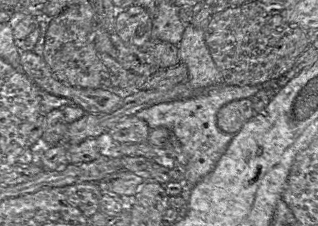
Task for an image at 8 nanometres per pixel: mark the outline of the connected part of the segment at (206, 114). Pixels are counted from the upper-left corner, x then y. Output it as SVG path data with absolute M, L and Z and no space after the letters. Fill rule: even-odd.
M292 67L282 76L253 86L235 86L225 83L203 89L192 98L159 103L138 111L135 115L144 120L150 129L166 127L183 146L188 155L188 164L184 179L185 187L192 188L206 175L213 171L221 156L226 151L234 135L225 133L217 125L217 113L221 107L239 99L247 99L258 91L272 88L278 90L285 86L293 77Z

